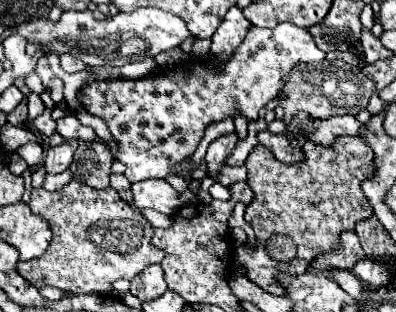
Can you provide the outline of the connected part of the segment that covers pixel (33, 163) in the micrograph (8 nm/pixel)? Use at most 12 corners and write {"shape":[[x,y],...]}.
{"shape":[[26,144],[16,150],[30,168],[38,168],[44,150],[38,144]]}

